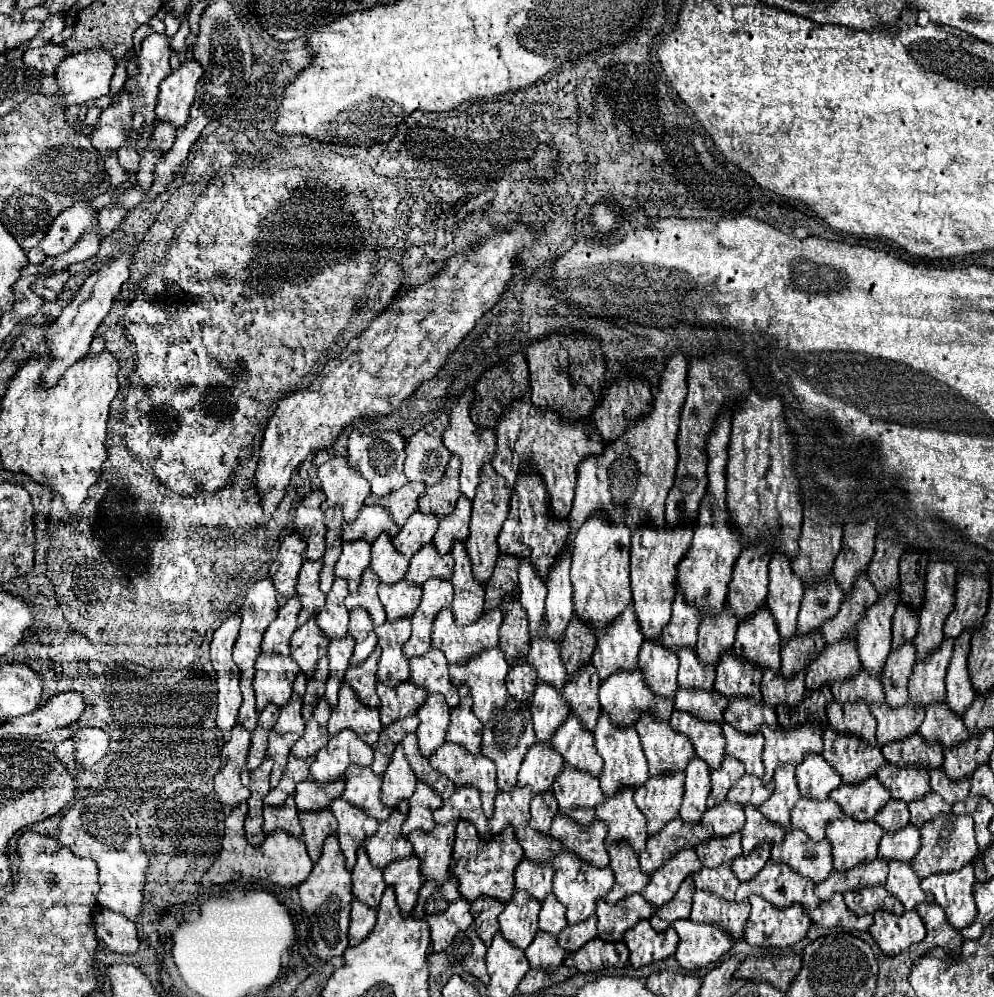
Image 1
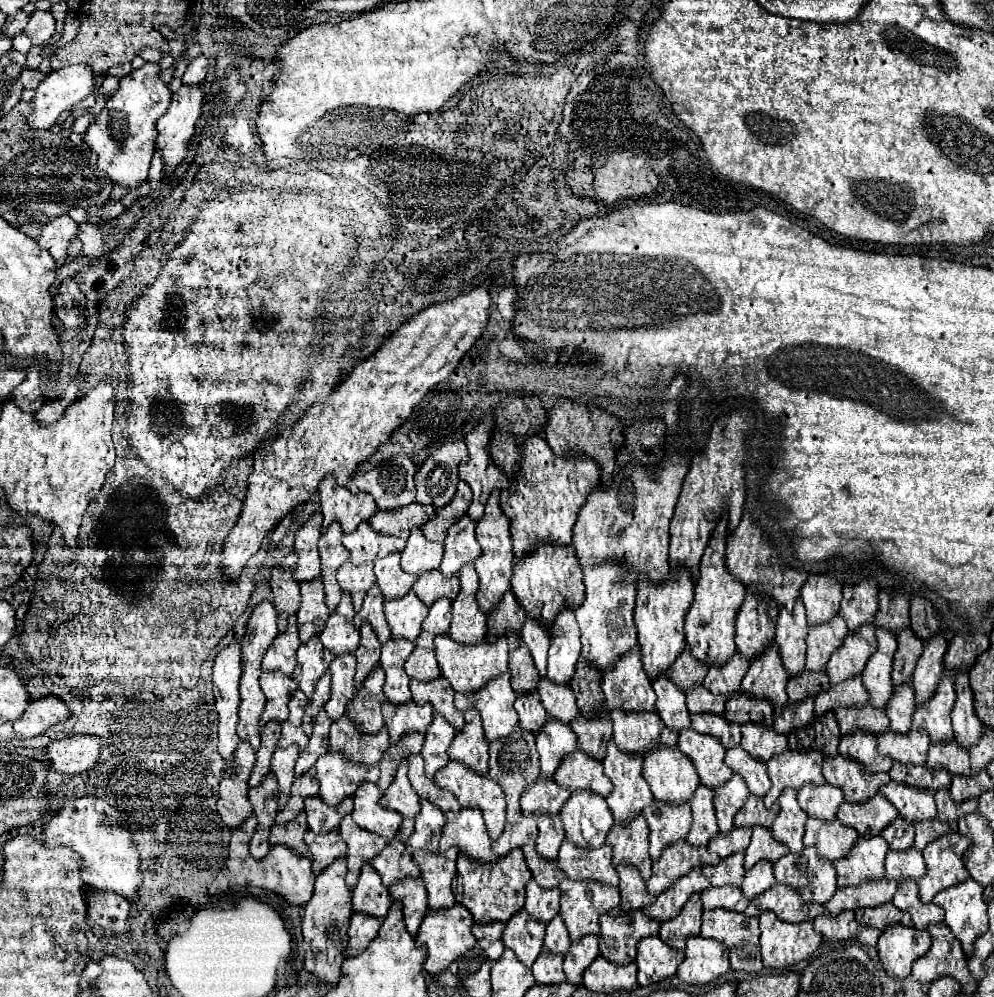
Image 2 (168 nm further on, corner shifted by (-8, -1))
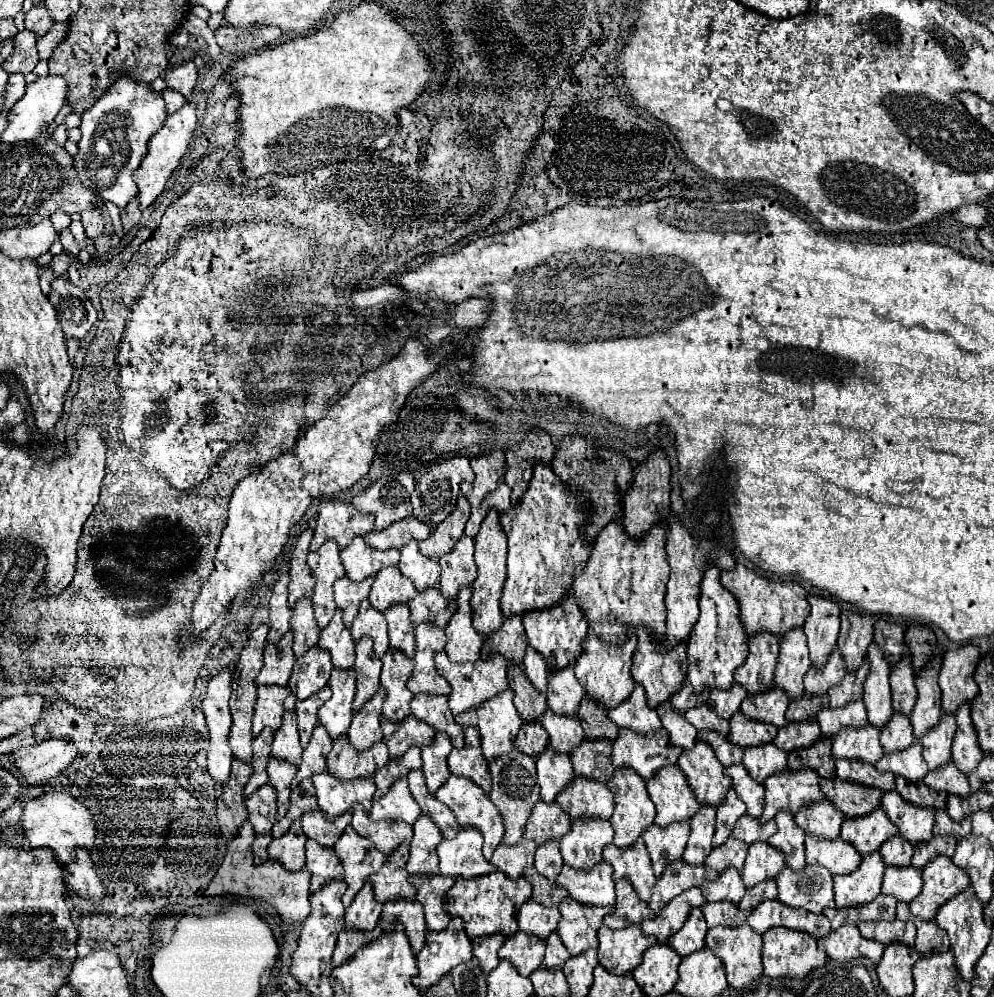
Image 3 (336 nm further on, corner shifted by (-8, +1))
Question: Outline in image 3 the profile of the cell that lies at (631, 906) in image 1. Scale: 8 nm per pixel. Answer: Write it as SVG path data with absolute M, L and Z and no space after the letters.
M607 926L599 928L599 964L611 974L627 974L639 962L643 952L657 940L641 932L639 926L627 926L621 930L611 930Z

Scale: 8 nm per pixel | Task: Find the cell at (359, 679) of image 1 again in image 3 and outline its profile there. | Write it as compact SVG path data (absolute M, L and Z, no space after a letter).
M377 690L373 694L373 698L369 698L369 702L365 702L365 706L361 706L361 710L357 710L353 714L353 722L349 726L349 742L361 752L369 746L373 746L375 742L379 742L383 738L381 734L381 726L379 726L379 716L381 716L381 704L385 700L385 690Z

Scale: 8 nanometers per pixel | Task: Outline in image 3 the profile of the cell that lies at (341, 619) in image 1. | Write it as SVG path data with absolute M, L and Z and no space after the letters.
M335 610L333 620L329 626L321 630L319 636L319 648L329 650L331 662L335 668L351 668L355 664L355 640L349 632L349 628L343 624L341 610Z

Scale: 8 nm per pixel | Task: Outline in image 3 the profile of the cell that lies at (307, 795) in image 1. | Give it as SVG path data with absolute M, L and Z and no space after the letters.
M319 808L317 810L309 810L309 812L305 812L301 816L303 832L309 838L317 840L321 846L327 846L327 848L331 848L339 840L339 836L349 826L349 822L351 822L351 812L349 810L345 814L333 818L333 820L327 820L325 812L319 810Z

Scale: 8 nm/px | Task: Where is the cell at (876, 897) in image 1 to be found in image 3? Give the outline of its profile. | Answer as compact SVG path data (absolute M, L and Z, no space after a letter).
M895 918L893 922L861 922L861 926L857 928L863 938L873 938L883 944L903 942L903 944L913 946L915 942L913 922L901 922L899 918Z

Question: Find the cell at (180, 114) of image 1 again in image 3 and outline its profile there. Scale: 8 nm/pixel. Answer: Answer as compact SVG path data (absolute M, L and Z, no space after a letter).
M185 102L181 106L181 110L173 112L173 114L167 114L161 130L157 134L153 134L153 138L149 140L149 150L137 170L137 186L139 186L139 202L141 202L141 210L145 210L147 206L153 204L153 200L163 192L169 176L173 174L173 170L179 166L179 160L187 154L187 146L189 146L189 140L193 136L193 130L195 130L195 124L197 124L197 114L195 114L195 104L191 102Z

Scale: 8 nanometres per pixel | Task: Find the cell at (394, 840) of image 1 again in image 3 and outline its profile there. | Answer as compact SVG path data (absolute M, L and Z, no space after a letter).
M403 842L385 860L385 866L381 866L381 870L377 874L373 874L373 878L369 878L373 884L373 890L375 890L375 898L379 902L389 902L389 900L397 900L397 898L407 898L407 900L415 898L417 890L407 880L409 874L405 870L407 856L409 856L409 842Z

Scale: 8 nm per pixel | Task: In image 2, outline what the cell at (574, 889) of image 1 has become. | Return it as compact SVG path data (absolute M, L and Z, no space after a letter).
M565 878L561 884L561 910L559 916L563 918L571 942L587 934L599 932L599 916L617 908L619 892L615 888L605 888L603 884L583 882L583 880L569 880Z

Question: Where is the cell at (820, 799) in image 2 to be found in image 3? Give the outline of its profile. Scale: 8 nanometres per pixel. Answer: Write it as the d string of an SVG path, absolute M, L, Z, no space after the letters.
M827 798L821 802L811 802L805 810L795 814L795 822L805 830L805 834L817 838L837 838L843 820L845 816L841 810L837 810Z

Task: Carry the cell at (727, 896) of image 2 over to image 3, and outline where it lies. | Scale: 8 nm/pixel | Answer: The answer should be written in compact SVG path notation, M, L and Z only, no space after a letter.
M705 902L701 906L707 926L741 926L745 924L747 914L741 914L733 902Z

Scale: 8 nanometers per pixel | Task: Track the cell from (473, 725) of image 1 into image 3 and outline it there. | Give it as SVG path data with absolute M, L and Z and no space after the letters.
M477 726L465 728L463 748L461 750L453 748L447 762L449 762L451 774L465 776L465 778L473 780L485 792L491 790L491 774L489 774L489 766L485 762L485 756L481 754L481 738L477 734Z

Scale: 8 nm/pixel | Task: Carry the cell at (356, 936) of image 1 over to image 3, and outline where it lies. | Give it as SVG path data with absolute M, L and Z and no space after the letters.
M379 926L373 932L371 930L347 930L345 928L337 938L337 946L335 946L335 952L333 952L333 966L347 962L361 946L379 938L381 932L383 930Z

